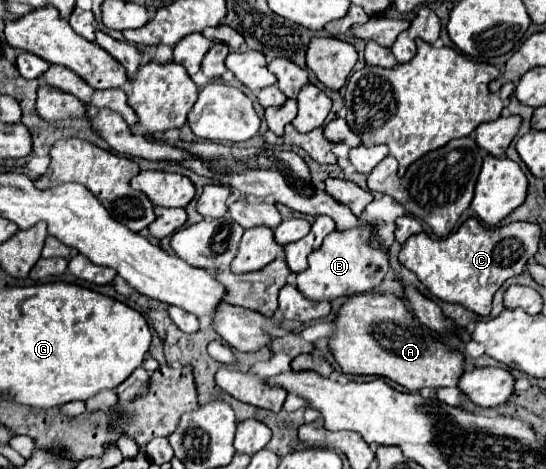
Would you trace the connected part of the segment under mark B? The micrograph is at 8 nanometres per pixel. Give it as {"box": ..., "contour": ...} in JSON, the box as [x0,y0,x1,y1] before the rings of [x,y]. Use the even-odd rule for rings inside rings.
{"box":[296,223,394,301],"contour":[[[366,223],[348,231],[332,231],[320,249],[310,253],[310,267],[296,277],[298,291],[312,301],[332,301],[374,291],[388,273],[388,249],[394,243],[394,223]],[[372,237],[378,245],[372,245]]]}

